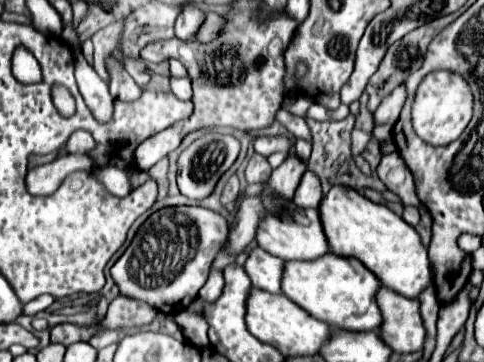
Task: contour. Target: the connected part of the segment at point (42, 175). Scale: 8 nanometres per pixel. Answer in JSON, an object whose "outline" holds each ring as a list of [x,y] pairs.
{"outline":[[[63,154],[53,162],[33,168],[27,172],[25,184],[33,196],[49,196],[53,194],[65,176],[77,170],[91,170],[93,162],[87,154]]]}

